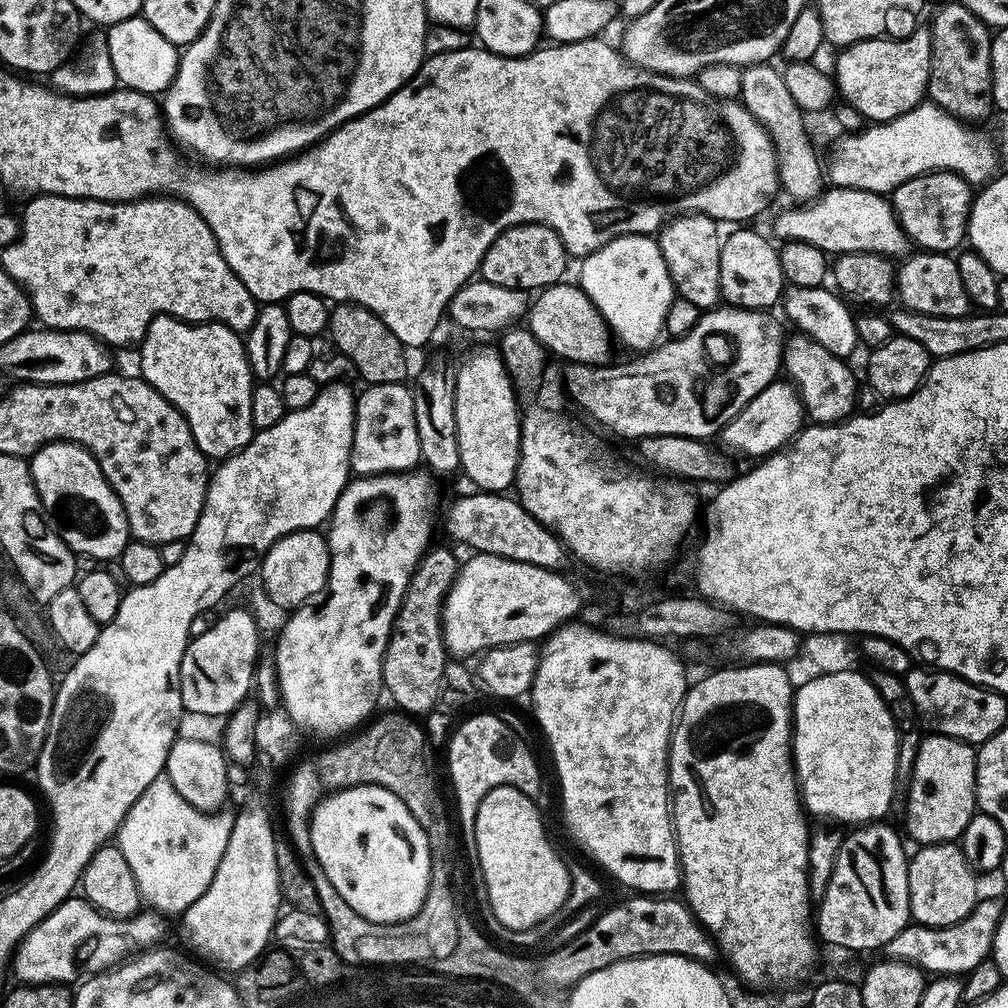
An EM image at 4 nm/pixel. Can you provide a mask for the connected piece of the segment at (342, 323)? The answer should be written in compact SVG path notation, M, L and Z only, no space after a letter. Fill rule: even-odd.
M337 303L328 317L327 335L332 335L335 351L350 358L355 375L369 384L402 384L409 378L406 349L401 340L369 308Z

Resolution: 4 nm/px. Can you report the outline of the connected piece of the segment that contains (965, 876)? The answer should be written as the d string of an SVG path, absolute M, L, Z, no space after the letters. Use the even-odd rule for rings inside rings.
M959 843L929 844L908 861L908 911L911 919L926 927L948 927L961 922L978 901L977 873L966 862Z

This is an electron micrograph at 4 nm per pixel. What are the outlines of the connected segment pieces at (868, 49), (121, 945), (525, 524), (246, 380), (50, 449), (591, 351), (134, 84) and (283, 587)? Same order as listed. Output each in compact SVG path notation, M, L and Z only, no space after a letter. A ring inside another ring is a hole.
M924 26L911 36L859 40L839 53L834 71L839 95L868 122L897 120L925 99L931 68L931 34Z
M69 898L61 902L42 922L38 922L34 930L24 935L24 941L16 947L10 968L14 976L16 972L20 979L17 981L25 985L68 986L71 985L71 980L81 979L80 964L76 959L83 948L88 960L85 971L87 975L109 971L123 963L131 954L159 945L163 941L164 920L165 917L154 910L142 910L127 918L108 917L83 898Z
M476 490L473 493L473 496L458 497L448 512L448 532L458 543L472 548L468 550L476 554L485 552L507 560L526 562L551 572L564 570L570 561L568 549L551 528L535 520L521 506L519 499L495 492Z
M161 314L150 322L148 333L144 335L138 351L140 351L139 375L184 415L194 434L194 442L198 442L205 456L227 458L252 441L254 429L250 418L250 398L254 377L252 367L248 364L248 349L241 333L224 324L215 322L193 324L187 320L178 320L174 316Z
M57 442L37 450L30 457L30 465L41 505L57 535L81 557L93 556L96 562L115 561L130 541L128 519L96 459L79 444Z
M561 282L545 288L531 301L526 317L526 327L536 336L549 353L561 356L564 362L574 364L607 364L612 352L612 340L608 323L594 306L594 302L575 283Z
M143 15L131 16L107 29L110 62L114 66L117 81L125 89L145 94L163 94L172 85L180 65L181 53Z
M305 530L286 534L263 553L258 573L270 598L278 602L279 606L295 610L323 593L324 583L328 581L329 566L327 539L319 531Z

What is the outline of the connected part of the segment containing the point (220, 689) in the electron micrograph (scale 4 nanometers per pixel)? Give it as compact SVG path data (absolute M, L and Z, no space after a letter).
M246 608L230 610L222 618L217 617L210 631L193 637L183 652L180 667L184 709L208 715L232 713L251 693L261 640L253 616Z

